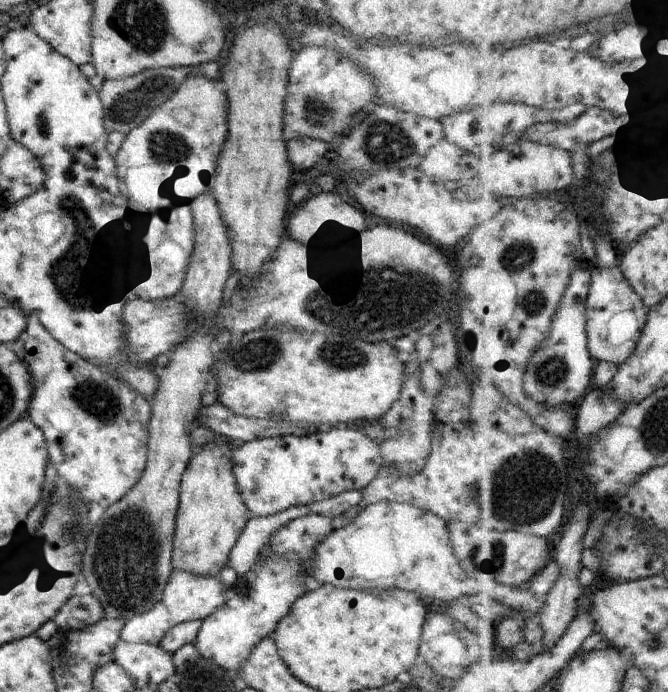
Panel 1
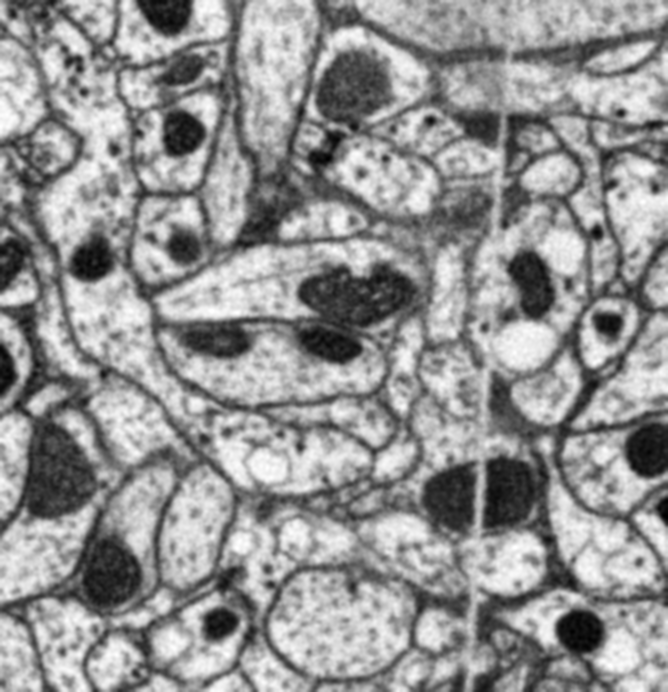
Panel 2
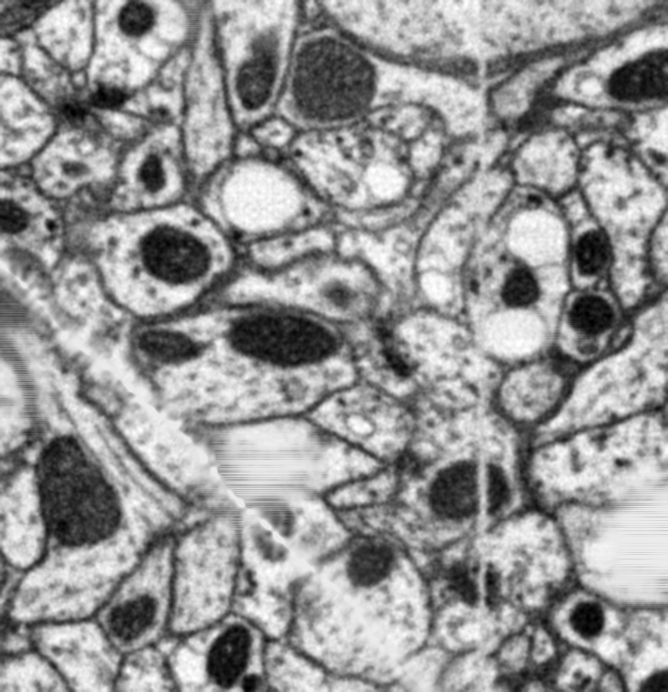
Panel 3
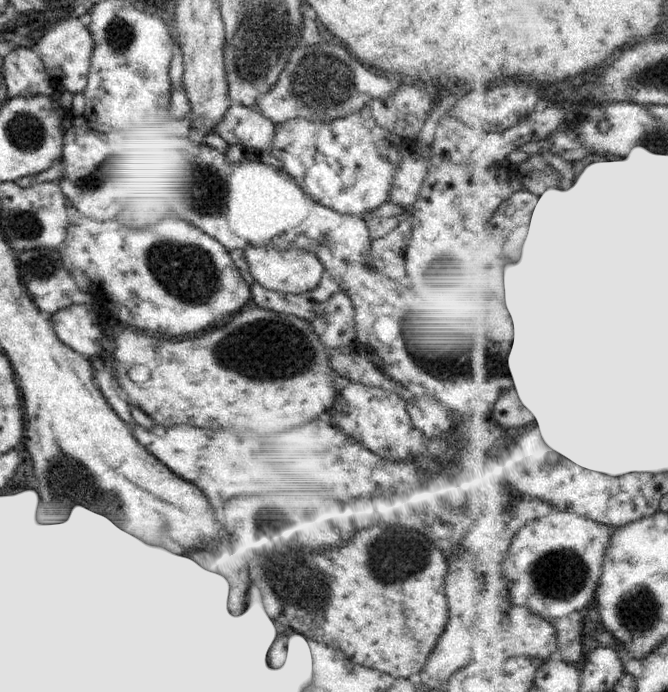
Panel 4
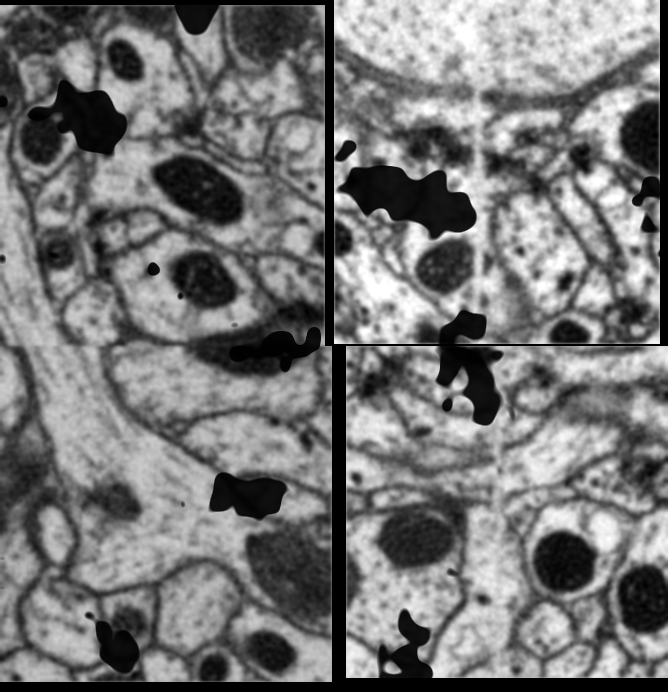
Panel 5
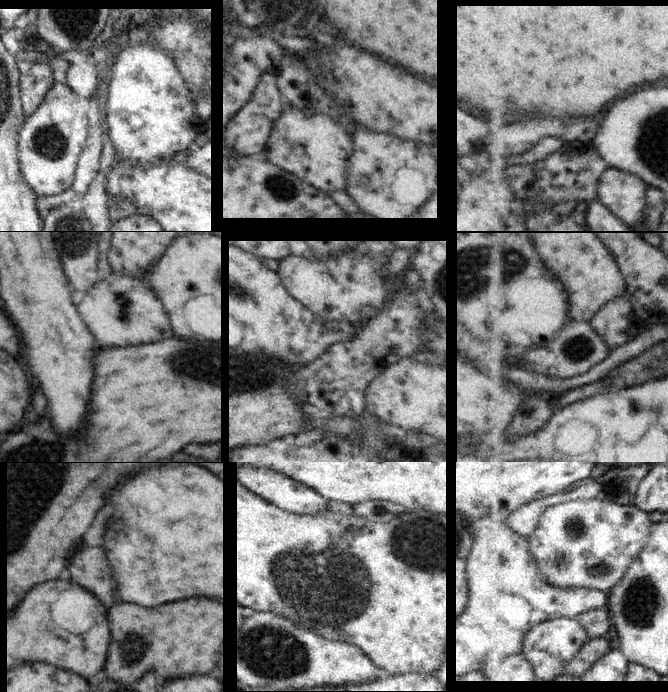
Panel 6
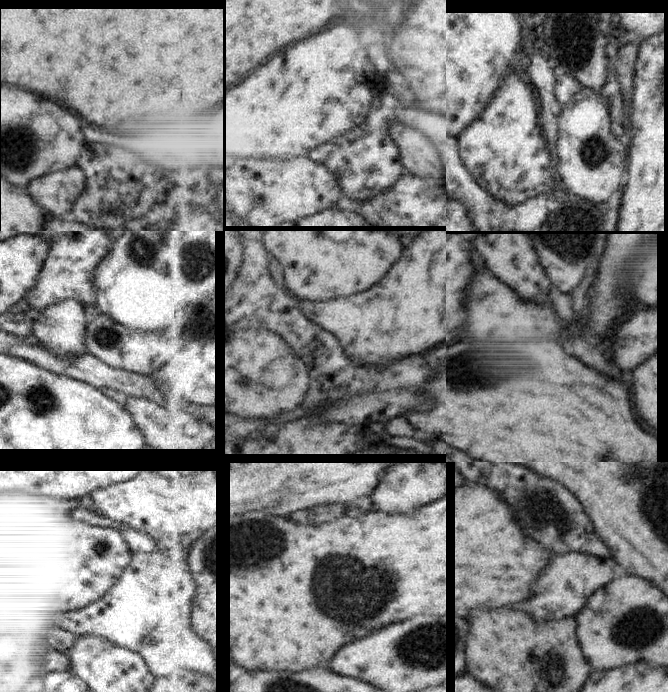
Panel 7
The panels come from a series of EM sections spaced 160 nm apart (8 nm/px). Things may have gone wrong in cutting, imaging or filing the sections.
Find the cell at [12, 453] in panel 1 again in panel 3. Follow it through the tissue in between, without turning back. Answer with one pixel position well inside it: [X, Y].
[12, 509]

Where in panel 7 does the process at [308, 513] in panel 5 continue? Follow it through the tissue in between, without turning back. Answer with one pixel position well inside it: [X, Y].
[409, 483]

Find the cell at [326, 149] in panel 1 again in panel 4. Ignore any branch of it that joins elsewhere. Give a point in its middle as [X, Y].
[242, 126]

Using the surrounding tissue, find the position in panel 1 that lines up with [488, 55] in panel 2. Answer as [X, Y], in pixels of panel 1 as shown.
[467, 53]

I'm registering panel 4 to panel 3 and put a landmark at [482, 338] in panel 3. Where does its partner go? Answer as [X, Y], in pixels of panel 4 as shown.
[478, 344]

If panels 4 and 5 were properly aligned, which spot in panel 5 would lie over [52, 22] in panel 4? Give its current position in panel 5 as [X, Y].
[51, 24]

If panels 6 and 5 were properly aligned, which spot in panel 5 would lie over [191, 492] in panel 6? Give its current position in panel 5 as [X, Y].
[183, 480]

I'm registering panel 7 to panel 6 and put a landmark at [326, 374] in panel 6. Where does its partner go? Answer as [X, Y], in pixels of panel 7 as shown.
[348, 356]

